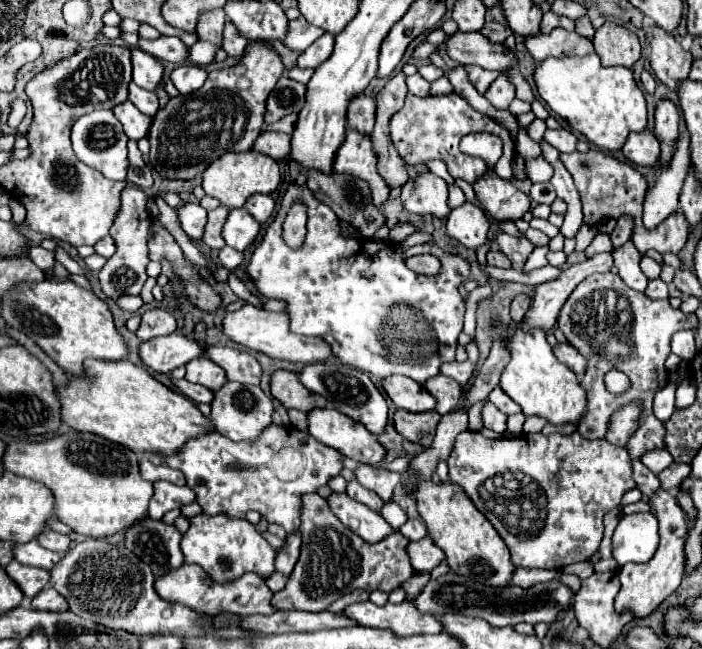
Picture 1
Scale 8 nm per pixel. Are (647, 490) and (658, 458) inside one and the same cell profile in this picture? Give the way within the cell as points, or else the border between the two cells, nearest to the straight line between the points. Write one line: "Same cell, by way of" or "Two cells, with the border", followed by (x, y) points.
Two cells, with the border (640, 459), (641, 463), (643, 463), (643, 465), (645, 465), (646, 468), (649, 468), (653, 473), (657, 474)

